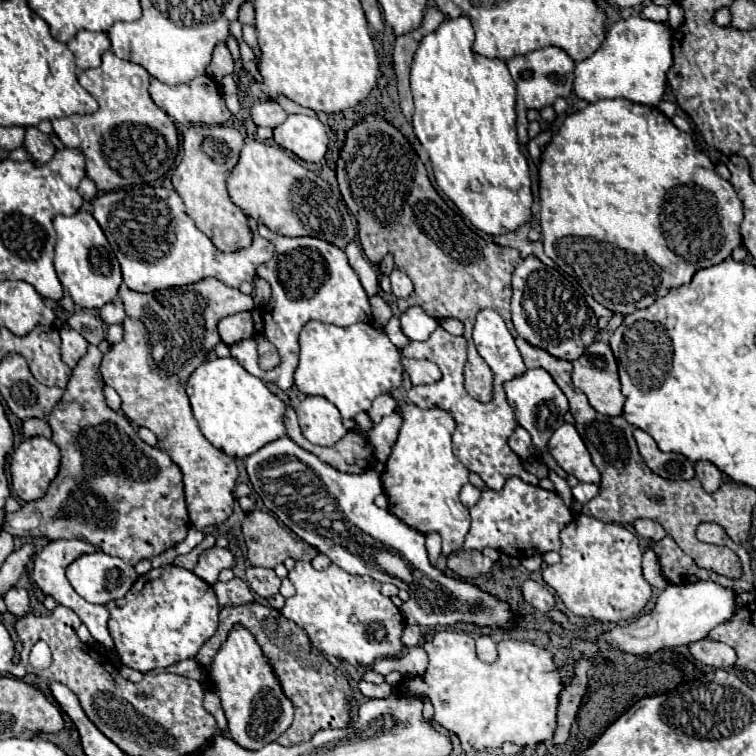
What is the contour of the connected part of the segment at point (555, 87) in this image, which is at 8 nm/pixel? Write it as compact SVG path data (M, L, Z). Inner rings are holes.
M546 46L540 50L534 50L524 56L514 56L506 60L506 66L516 82L516 94L522 98L526 108L544 108L554 104L556 98L568 98L572 94L572 84L574 84L574 60L560 50L558 46Z

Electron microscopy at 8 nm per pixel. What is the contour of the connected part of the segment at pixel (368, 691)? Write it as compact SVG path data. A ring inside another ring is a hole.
M360 680L358 688L368 698L388 698L388 696L394 694L394 686L390 686L388 682L384 682L384 684L370 684L370 682Z

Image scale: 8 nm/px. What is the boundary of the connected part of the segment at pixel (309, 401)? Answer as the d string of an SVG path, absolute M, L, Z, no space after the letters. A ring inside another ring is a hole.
M306 396L298 410L298 422L302 434L318 446L334 446L348 430L342 424L342 416L334 404L322 396Z

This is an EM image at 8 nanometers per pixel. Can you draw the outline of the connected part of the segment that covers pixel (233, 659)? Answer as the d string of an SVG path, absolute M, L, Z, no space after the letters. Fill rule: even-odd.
M236 624L230 630L228 638L222 642L216 656L212 658L210 678L214 680L222 710L226 714L230 738L240 746L248 750L258 750L274 742L292 724L294 706L284 694L274 666L260 650L260 644L246 626Z

